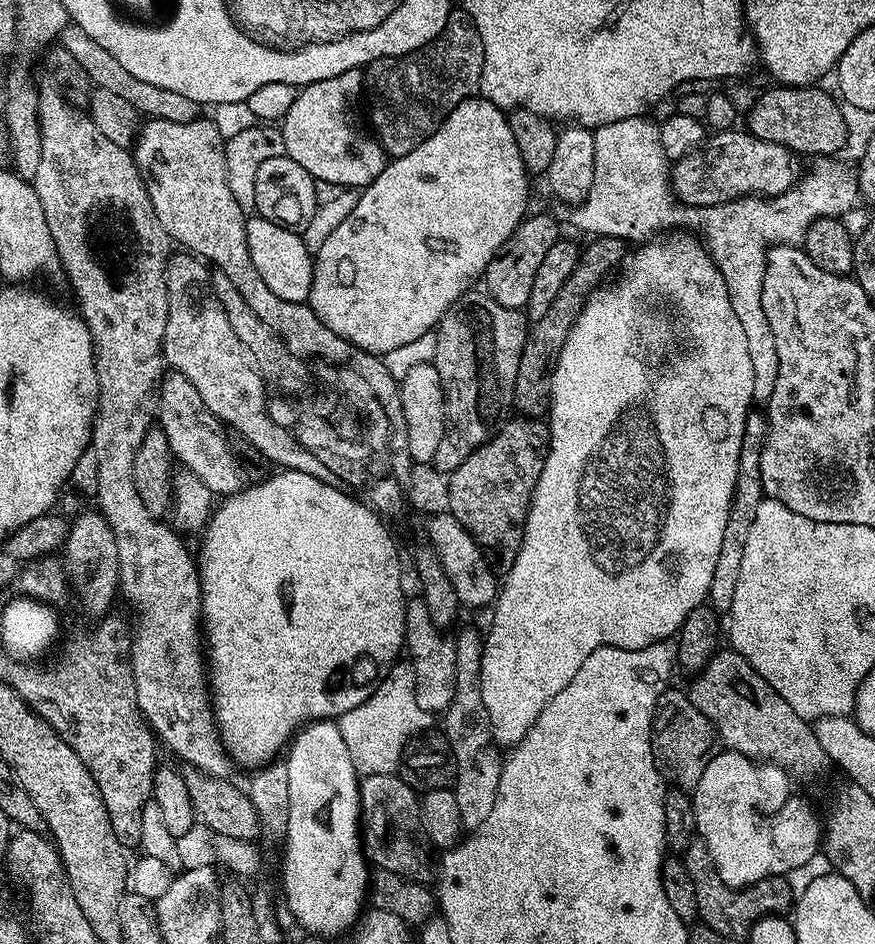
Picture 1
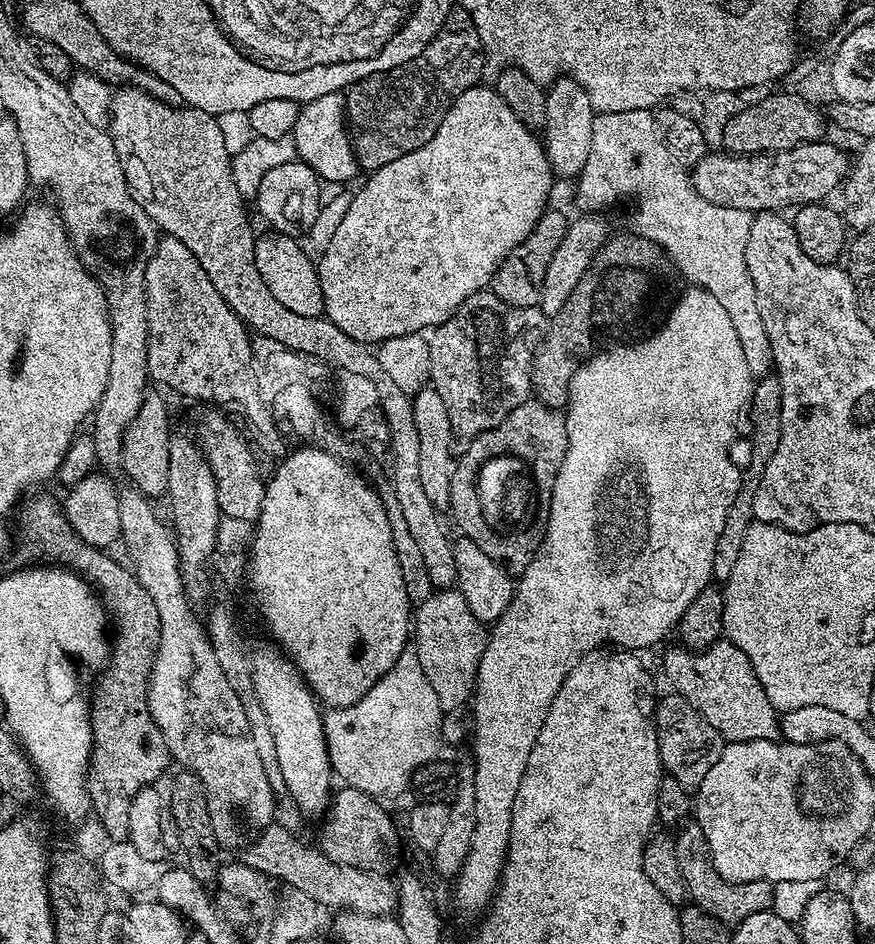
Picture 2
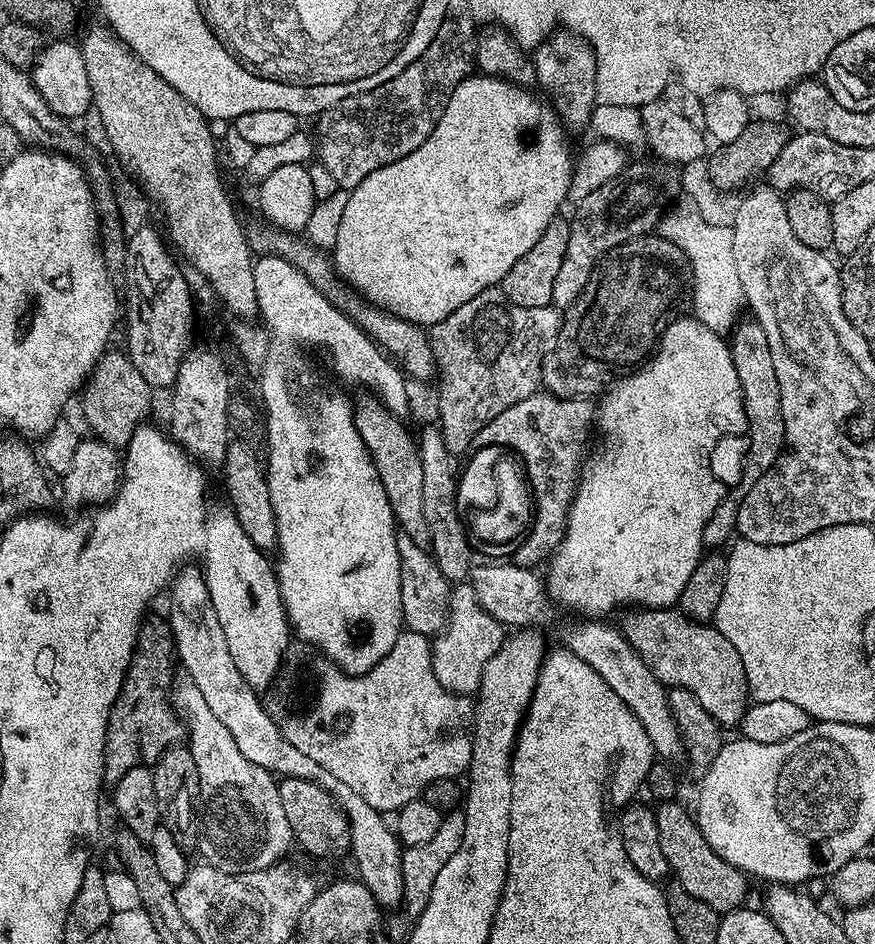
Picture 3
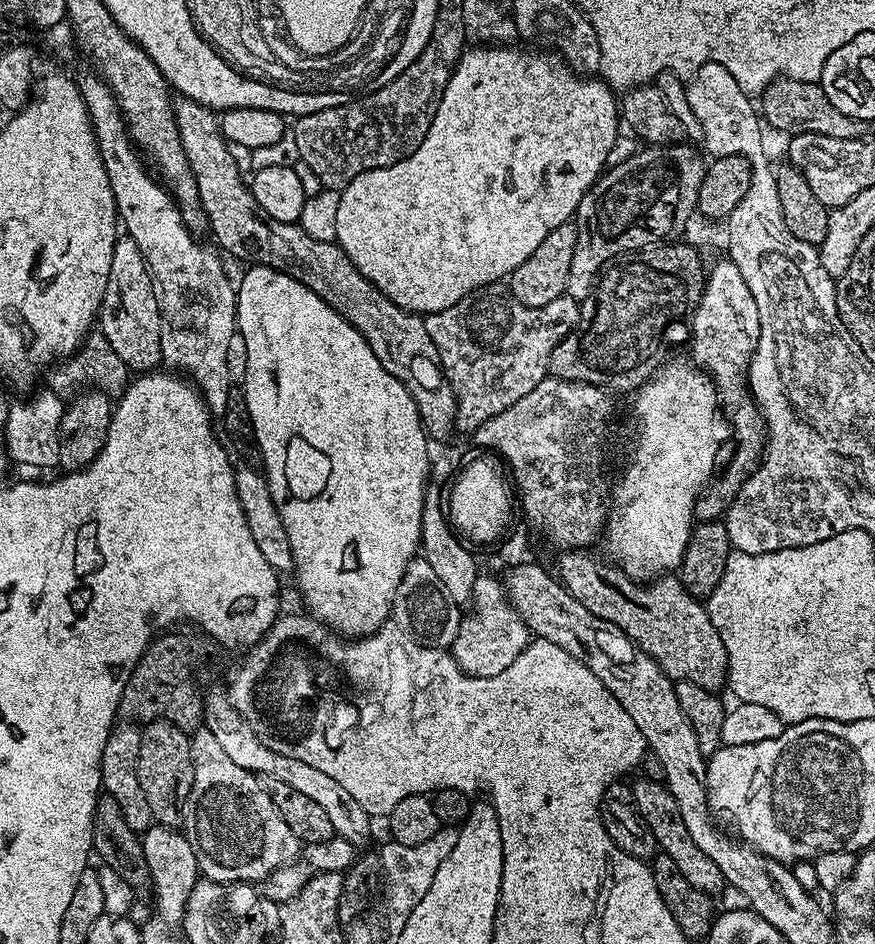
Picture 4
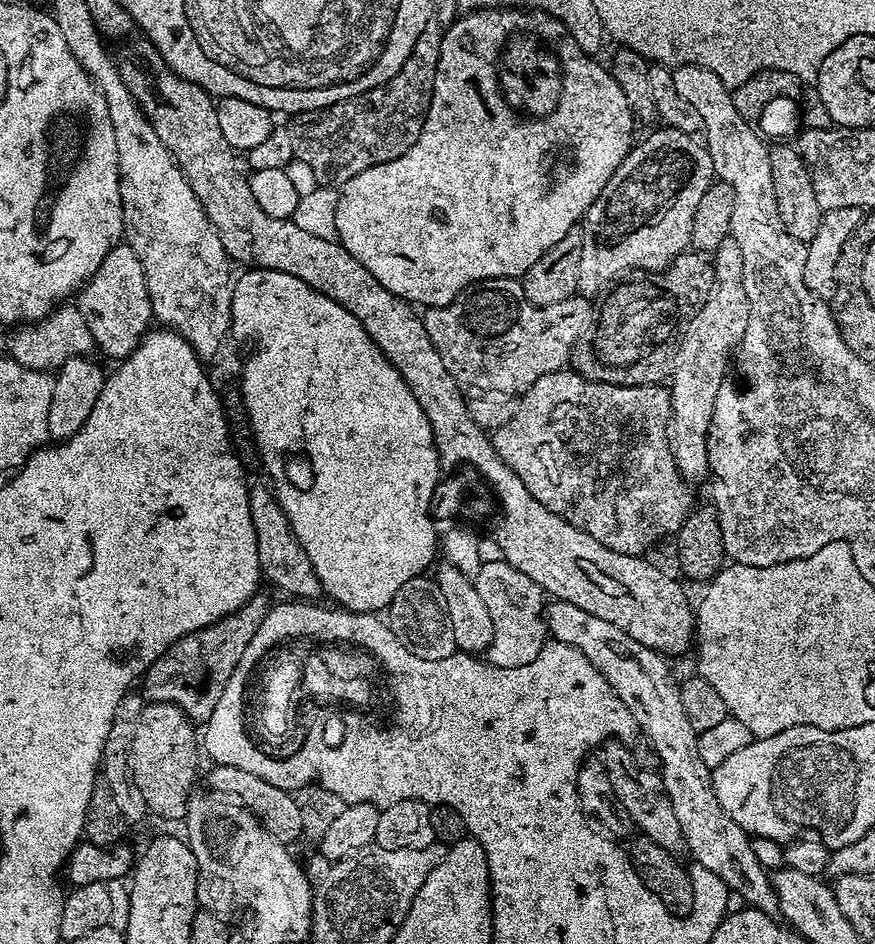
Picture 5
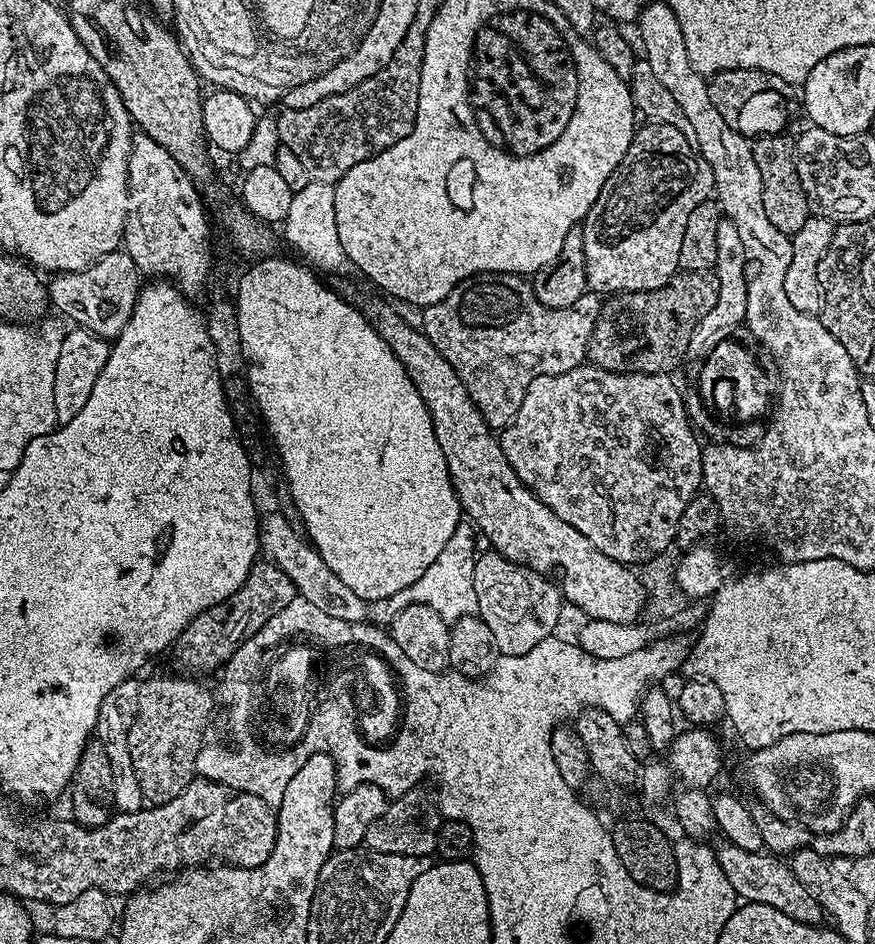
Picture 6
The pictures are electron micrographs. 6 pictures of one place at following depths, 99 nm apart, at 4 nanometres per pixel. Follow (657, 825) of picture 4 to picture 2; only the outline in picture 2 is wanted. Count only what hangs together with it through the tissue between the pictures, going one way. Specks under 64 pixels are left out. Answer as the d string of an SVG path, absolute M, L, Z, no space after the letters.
M684 822L679 825L675 833L674 858L678 860L678 870L682 874L684 891L691 903L697 904L706 914L714 914L723 924L735 926L745 920L750 914L765 911L772 903L772 884L767 880L742 882L735 884L724 880L714 870L712 859L708 853L708 843L702 834L702 826L695 822Z

